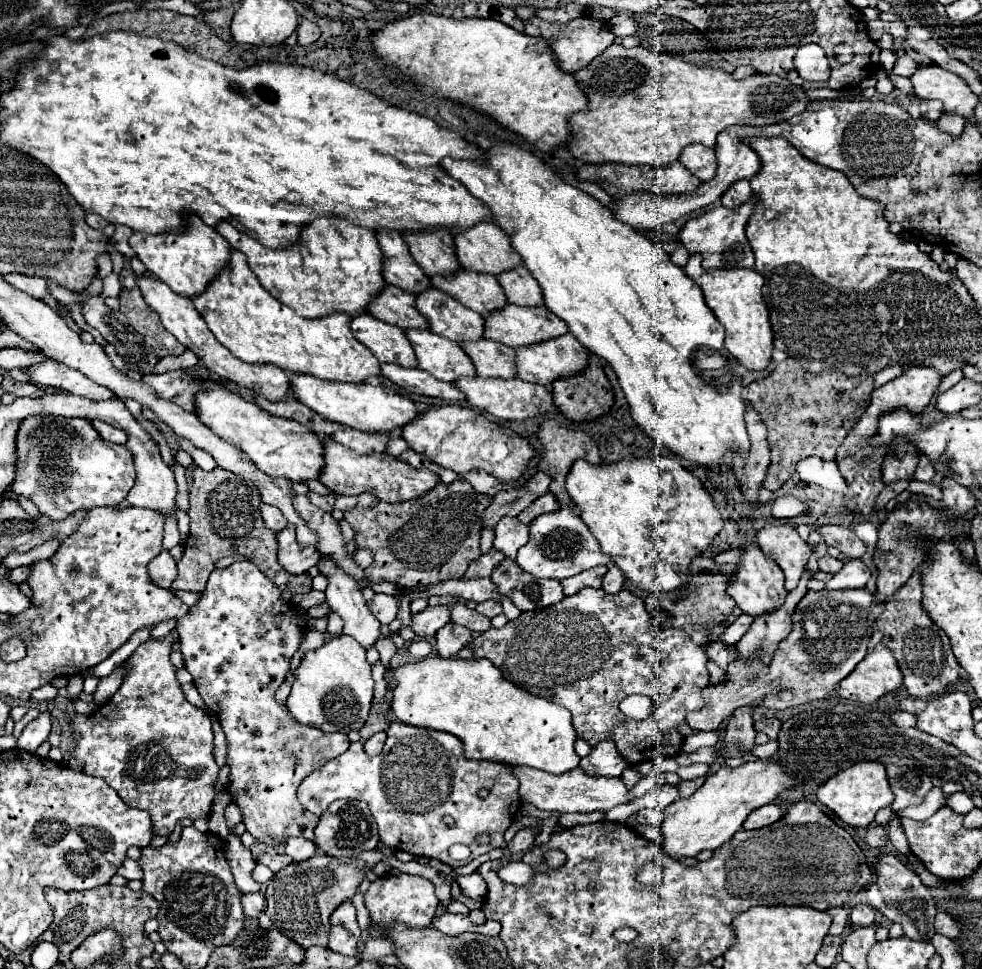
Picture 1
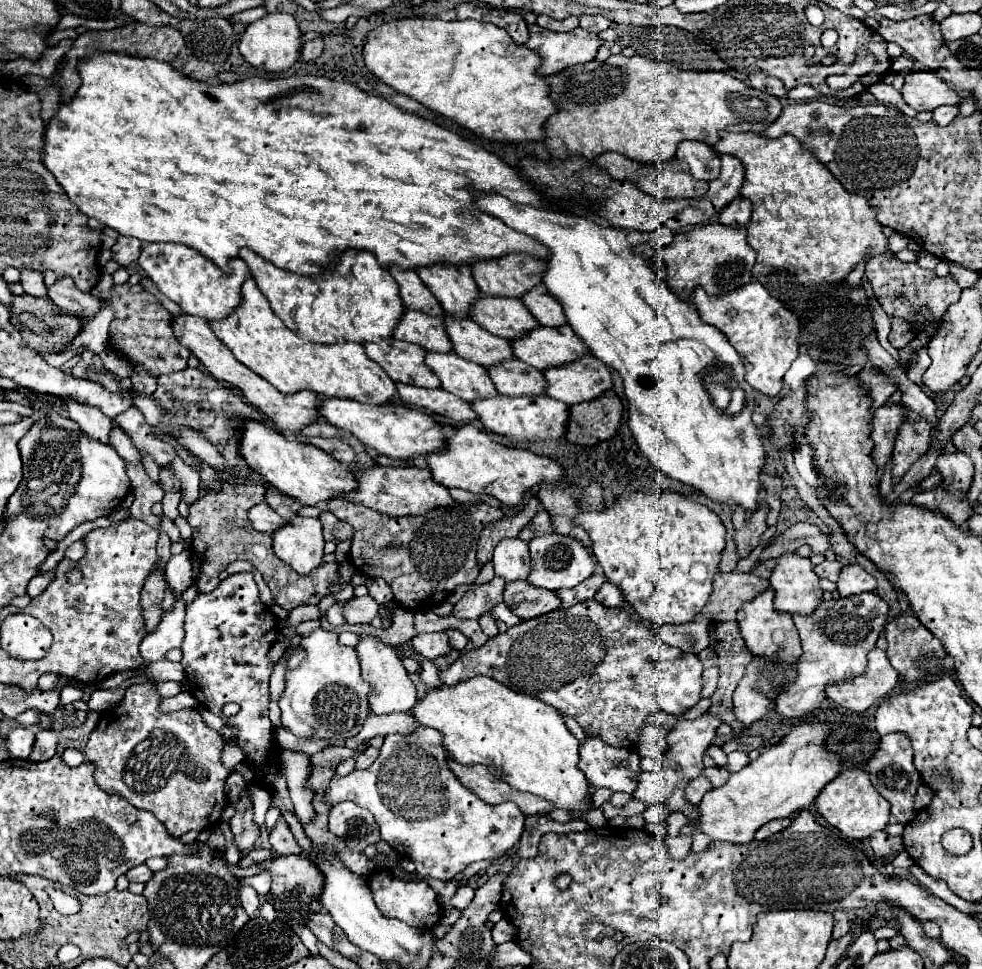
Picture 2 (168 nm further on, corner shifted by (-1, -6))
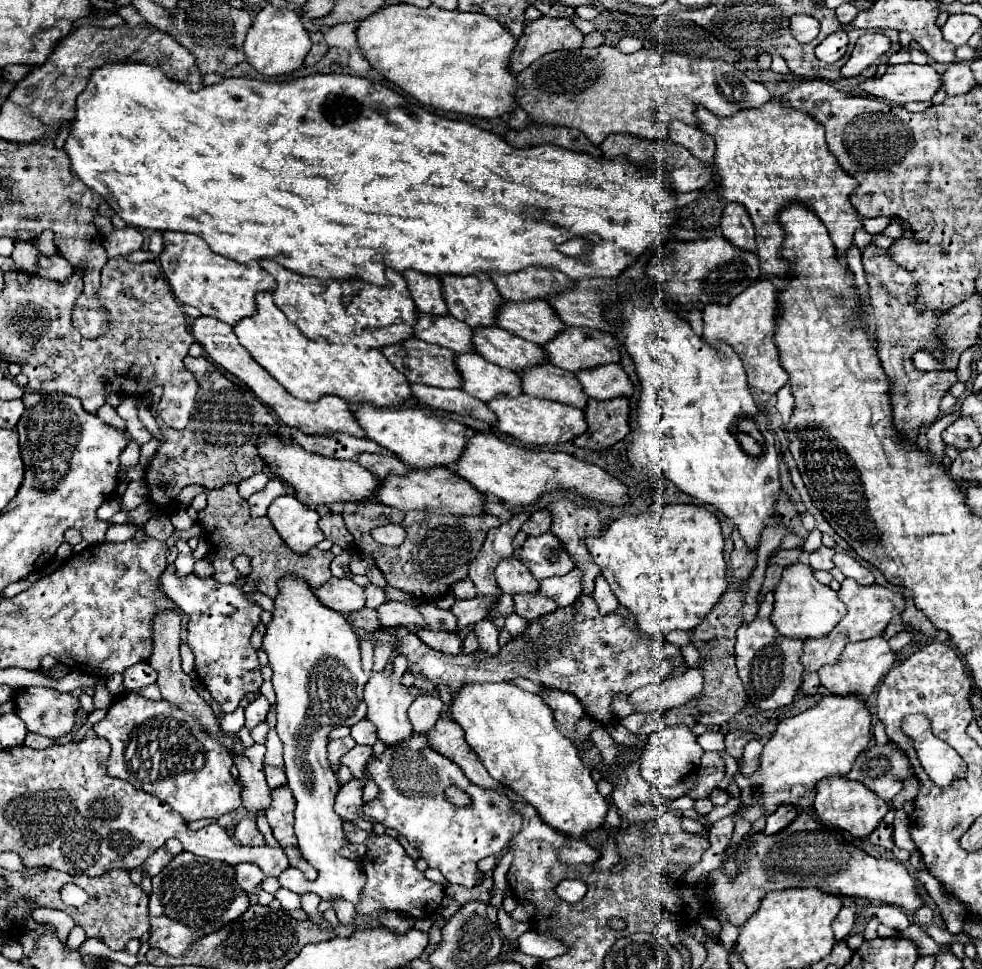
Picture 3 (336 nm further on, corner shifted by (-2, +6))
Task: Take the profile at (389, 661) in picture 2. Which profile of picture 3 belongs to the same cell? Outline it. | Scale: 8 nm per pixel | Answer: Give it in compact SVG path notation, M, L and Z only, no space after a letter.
M384 672L372 674L364 690L364 700L368 704L366 718L376 726L378 738L386 746L398 744L414 734L406 714L414 696L394 676L386 676Z

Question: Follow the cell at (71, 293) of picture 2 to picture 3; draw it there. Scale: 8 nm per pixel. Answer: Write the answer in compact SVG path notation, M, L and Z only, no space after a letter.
M56 252L50 256L38 254L38 272L40 276L50 278L54 282L66 282L74 274L74 268L64 256L60 256L60 252Z

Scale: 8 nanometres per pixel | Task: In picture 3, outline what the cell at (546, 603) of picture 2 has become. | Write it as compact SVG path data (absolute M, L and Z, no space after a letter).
M538 592L528 594L528 596L516 594L514 596L514 604L516 604L516 614L522 616L524 620L528 620L528 622L556 610L556 604L550 598L538 594Z

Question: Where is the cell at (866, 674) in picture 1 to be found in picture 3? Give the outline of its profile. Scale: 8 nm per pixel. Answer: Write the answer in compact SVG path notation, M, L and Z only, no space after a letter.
M870 638L864 642L854 642L854 644L846 644L844 648L844 656L840 656L840 664L836 666L822 666L818 670L820 674L820 682L822 686L830 692L830 694L856 694L864 700L868 700L868 696L874 692L874 688L878 686L878 682L890 672L890 668L894 666L894 652L890 650L888 642L884 638Z

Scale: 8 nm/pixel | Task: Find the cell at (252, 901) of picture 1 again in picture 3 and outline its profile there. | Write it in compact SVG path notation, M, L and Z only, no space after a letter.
M236 864L236 880L240 884L242 890L246 890L248 894L252 894L256 890L256 886L266 878L264 872L260 868L256 868L256 864Z

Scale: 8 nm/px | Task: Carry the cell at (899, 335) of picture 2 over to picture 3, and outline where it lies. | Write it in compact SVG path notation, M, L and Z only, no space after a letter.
M870 242L864 250L862 250L862 264L864 264L864 272L866 272L866 282L870 286L868 296L870 296L870 306L872 306L872 320L876 324L876 338L878 338L878 356L882 360L882 366L886 370L886 374L892 380L892 408L894 408L894 422L896 428L908 436L914 438L916 432L924 430L928 424L932 424L938 416L940 416L940 400L944 394L950 392L952 384L958 382L956 378L956 370L936 370L936 372L922 372L912 364L912 356L916 354L916 350L926 350L932 352L932 356L936 356L936 360L942 360L944 348L940 348L940 340L936 340L936 324L942 316L942 312L932 312L932 310L924 310L920 312L914 302L916 302L916 280L912 280L910 272L906 268L900 268L890 256L888 250L878 248L874 242Z

